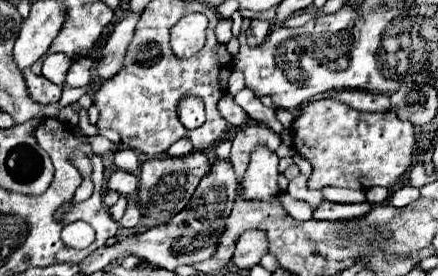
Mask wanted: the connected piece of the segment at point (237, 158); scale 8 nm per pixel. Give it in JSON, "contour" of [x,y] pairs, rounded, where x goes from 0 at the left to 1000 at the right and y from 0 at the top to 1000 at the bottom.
{"contour":[[[559,453],[550,475],[541,475],[527,533],[527,591],[537,605],[537,627],[546,649],[555,649],[559,612],[568,598],[568,562],[582,525],[605,525],[619,547],[628,547],[642,518],[642,496],[628,475],[614,475],[605,453]]]}

